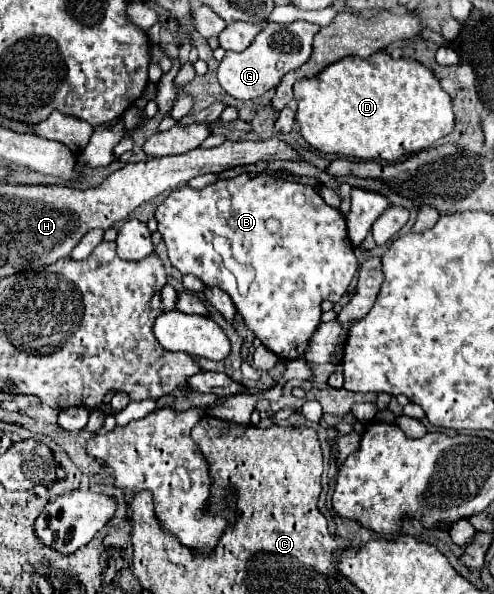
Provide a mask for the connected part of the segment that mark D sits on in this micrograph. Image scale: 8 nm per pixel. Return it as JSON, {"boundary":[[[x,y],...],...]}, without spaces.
{"boundary":[[[385,51],[373,53],[367,59],[345,57],[311,79],[295,83],[295,99],[299,103],[297,123],[303,139],[317,151],[337,153],[355,159],[383,159],[395,161],[403,155],[423,151],[437,139],[451,133],[455,125],[453,105],[449,95],[441,89],[433,71],[413,59],[393,59]]]}

